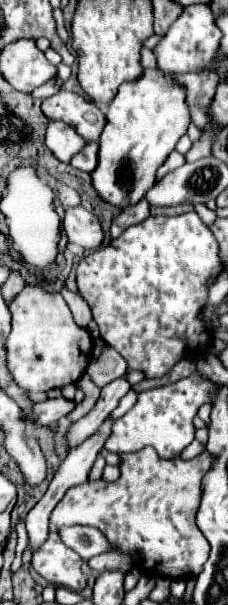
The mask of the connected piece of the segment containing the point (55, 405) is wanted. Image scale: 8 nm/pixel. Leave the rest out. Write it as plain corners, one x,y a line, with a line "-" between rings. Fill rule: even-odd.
55,397
47,399
43,403
37,403
33,409
33,419
37,425
47,427
51,423
57,423
61,417
67,417
75,409
75,399
65,399
65,397

